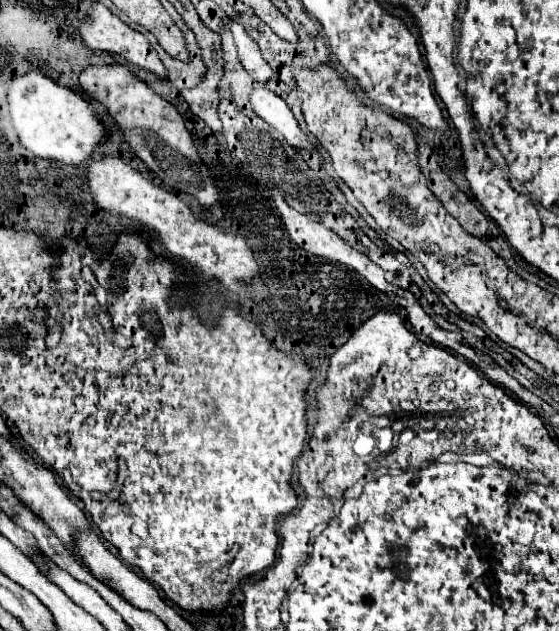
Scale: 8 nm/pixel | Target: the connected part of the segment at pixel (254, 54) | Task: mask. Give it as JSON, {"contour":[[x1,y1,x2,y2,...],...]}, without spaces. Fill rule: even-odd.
{"contour":[[233,21,229,29,235,35,235,45,239,49,239,59,243,63,245,71,253,79,257,79,261,83,267,83,273,77,273,69,269,67,269,63,265,63,265,59,263,59,263,55,259,51,259,45,247,35,247,31,239,23]]}

